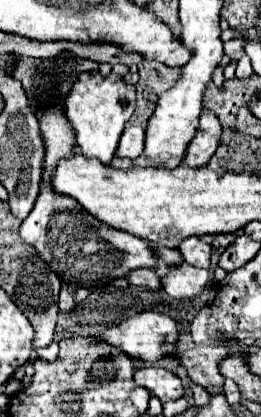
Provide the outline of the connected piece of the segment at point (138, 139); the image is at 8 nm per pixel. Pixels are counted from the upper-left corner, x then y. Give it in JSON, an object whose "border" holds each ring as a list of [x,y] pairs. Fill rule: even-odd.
{"border":[[[130,124],[120,138],[116,156],[134,160],[142,154],[142,150],[144,150],[144,128],[140,124]]]}

